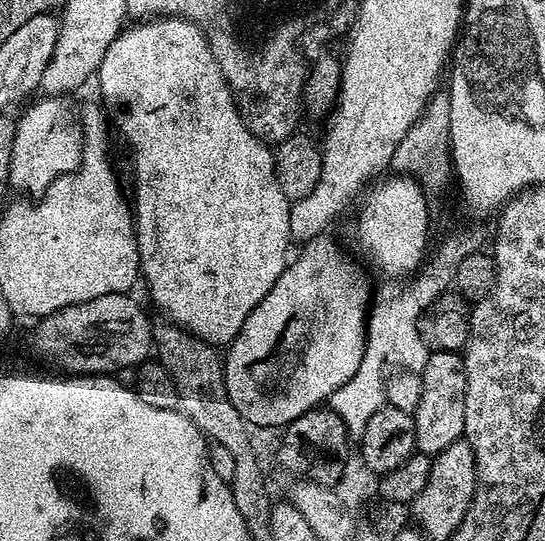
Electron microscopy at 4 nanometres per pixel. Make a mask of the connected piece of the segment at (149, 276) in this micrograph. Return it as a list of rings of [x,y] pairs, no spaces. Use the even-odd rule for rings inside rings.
[[[177,16],[152,18],[132,23],[132,25],[132,28],[131,25],[124,27],[113,42],[113,46],[105,50],[105,58],[101,58],[97,81],[99,80],[99,92],[103,95],[102,107],[109,113],[114,127],[115,124],[119,127],[120,134],[131,143],[131,148],[135,151],[133,219],[135,241],[139,247],[141,276],[144,281],[147,279],[151,300],[163,311],[160,313],[166,319],[192,332],[194,336],[199,336],[207,344],[227,346],[235,339],[241,326],[245,326],[245,318],[249,318],[249,314],[259,305],[261,298],[265,298],[265,294],[273,290],[273,282],[277,282],[277,278],[281,278],[281,274],[287,268],[289,263],[287,247],[292,247],[293,244],[289,230],[292,201],[288,200],[277,182],[274,151],[267,141],[254,136],[240,115],[237,97],[231,91],[231,86],[223,77],[221,66],[213,56],[211,41],[207,39],[207,33],[193,21]]]

